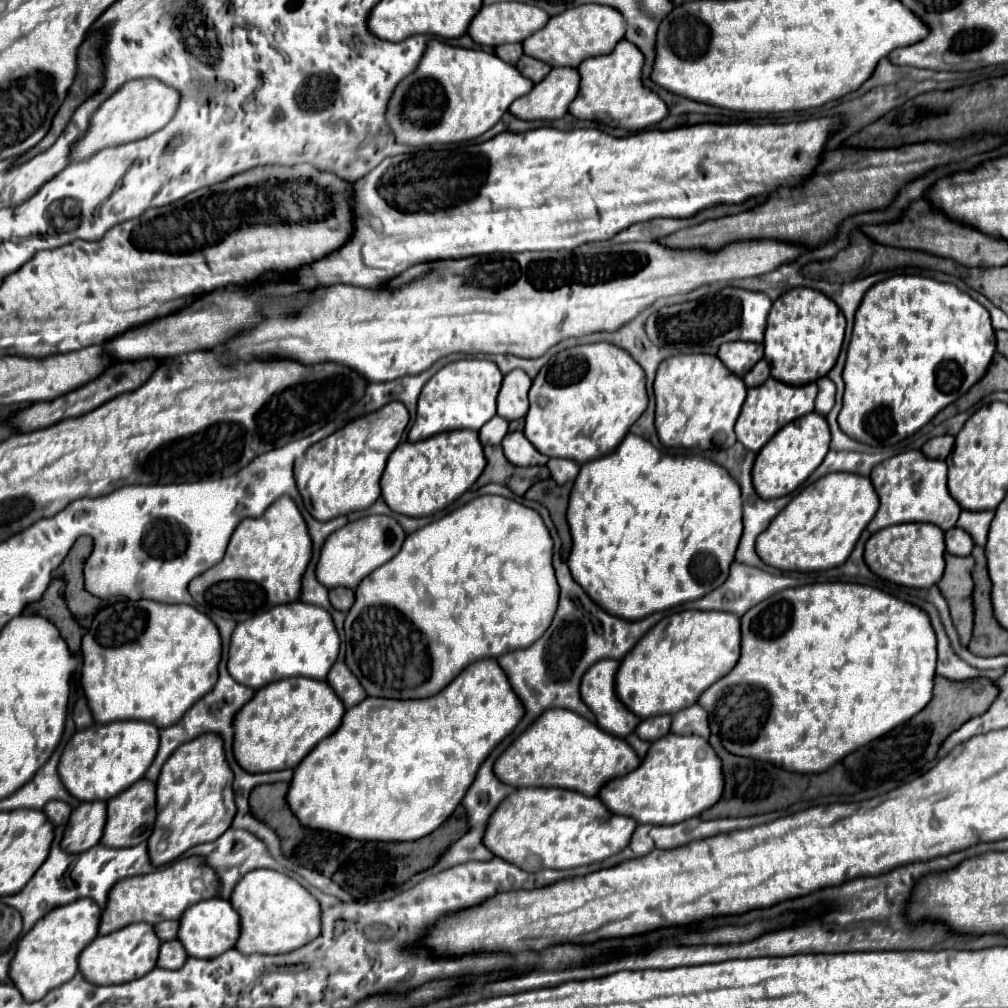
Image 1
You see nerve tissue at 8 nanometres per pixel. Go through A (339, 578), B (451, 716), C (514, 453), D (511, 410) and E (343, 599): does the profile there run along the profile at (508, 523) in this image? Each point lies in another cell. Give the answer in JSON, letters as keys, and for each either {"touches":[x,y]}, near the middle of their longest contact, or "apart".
{"A":{"touches":[383,564]},"B":{"touches":[456,676]},"C":"apart","D":"apart","E":{"touches":[352,602]}}

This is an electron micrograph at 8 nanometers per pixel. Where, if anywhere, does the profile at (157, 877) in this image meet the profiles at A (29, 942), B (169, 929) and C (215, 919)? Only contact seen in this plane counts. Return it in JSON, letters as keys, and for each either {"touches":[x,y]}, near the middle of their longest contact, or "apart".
{"A":{"touches":[100,921]},"B":{"touches":[166,920]},"C":{"touches":[197,902]}}

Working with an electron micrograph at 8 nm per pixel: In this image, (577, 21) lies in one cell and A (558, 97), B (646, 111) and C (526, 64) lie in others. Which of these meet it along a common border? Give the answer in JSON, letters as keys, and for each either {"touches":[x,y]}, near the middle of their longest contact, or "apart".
{"A":{"touches":[565,66]},"B":{"touches":[600,54]},"C":{"touches":[539,59]}}

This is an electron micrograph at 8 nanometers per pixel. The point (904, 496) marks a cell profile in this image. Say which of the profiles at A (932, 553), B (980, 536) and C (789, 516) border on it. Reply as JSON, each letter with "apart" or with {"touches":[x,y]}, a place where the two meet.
{"A":{"touches":[911,522]},"B":{"touches":[958,518]},"C":{"touches":[878,499]}}

